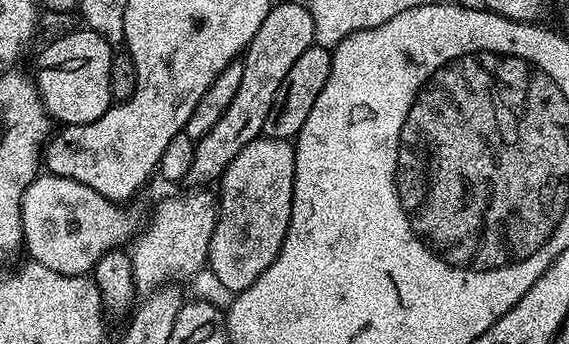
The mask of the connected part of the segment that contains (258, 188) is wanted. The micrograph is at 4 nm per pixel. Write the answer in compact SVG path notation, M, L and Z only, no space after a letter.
M261 135L230 159L230 167L219 179L216 226L208 248L207 268L212 269L222 288L229 289L229 294L246 291L282 251L290 227L295 158L291 140Z

